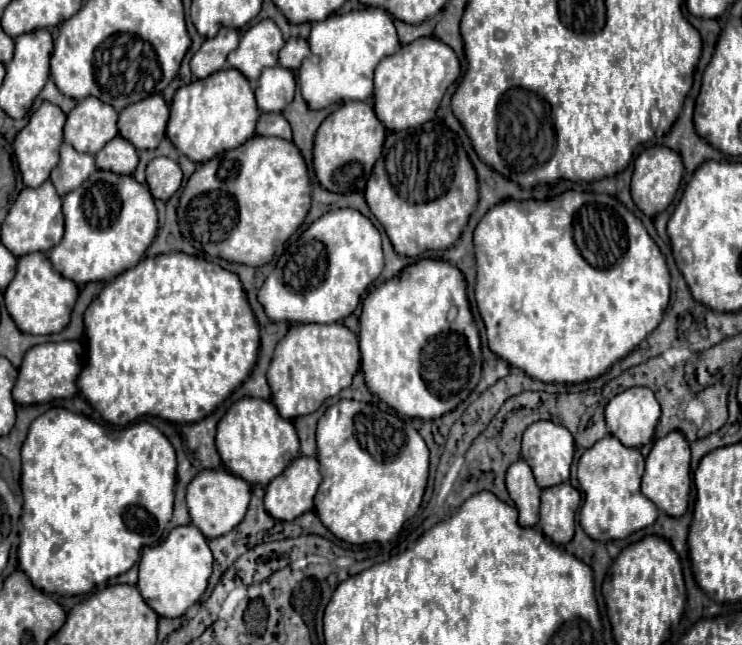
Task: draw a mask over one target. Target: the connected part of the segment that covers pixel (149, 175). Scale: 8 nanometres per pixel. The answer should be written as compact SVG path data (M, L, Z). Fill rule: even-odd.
M156 157L146 167L146 181L154 199L168 201L182 183L182 171L176 161L168 157Z

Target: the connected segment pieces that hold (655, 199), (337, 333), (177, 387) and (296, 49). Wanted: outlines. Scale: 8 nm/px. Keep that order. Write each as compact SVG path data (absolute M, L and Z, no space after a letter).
M650 147L650 149L642 151L634 163L634 175L632 175L632 185L630 185L630 193L632 193L636 207L648 217L656 217L658 213L666 211L676 195L682 173L684 173L682 159L672 149Z
M342 323L330 325L290 325L286 337L278 343L274 359L268 369L268 385L272 389L272 403L282 419L296 419L318 411L318 407L350 387L354 373L360 367L358 337Z
M168 253L168 255L156 255L156 257L146 257L142 259L134 269L128 269L126 273L118 275L114 281L110 281L100 295L88 305L84 313L84 323L86 323L86 345L88 345L88 359L86 365L82 367L78 375L78 389L84 395L84 399L102 415L104 421L112 425L128 425L130 421L138 419L140 415L154 415L160 419L166 419L170 423L196 423L202 421L206 415L210 415L236 387L244 383L244 379L250 375L258 347L260 347L260 337L258 337L258 327L256 319L252 315L252 309L248 305L246 293L242 289L242 283L236 273L222 269L216 263L210 263L206 259L196 259L186 253Z
M292 37L286 41L286 45L282 47L280 51L280 65L284 69L290 69L290 71L298 71L302 61L310 57L310 47L306 43L306 39L300 39L300 37Z

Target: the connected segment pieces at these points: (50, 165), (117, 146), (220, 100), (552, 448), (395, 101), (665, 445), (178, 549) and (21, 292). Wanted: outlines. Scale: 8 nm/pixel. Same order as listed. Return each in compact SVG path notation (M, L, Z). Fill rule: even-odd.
M44 101L30 117L28 125L16 135L16 141L14 141L14 155L16 155L16 161L18 161L18 169L20 169L20 175L22 175L22 181L26 187L38 187L42 185L52 169L58 165L58 149L62 145L62 129L64 129L64 121L66 121L66 115L62 113L60 107Z
M120 135L102 149L102 153L96 155L96 167L112 173L122 173L122 175L132 175L138 165L138 151L134 145L130 145L126 139Z
M222 69L206 79L182 85L172 101L170 121L166 127L168 139L174 147L194 163L204 163L218 153L230 151L250 137L254 137L254 125L258 121L258 105L254 101L254 91L246 77L236 69Z
M536 421L524 431L522 457L530 465L534 479L542 489L560 485L570 479L570 465L572 465L572 457L574 457L574 439L572 439L570 431L562 425L556 425L552 421Z
M422 37L404 45L398 53L384 57L374 71L374 111L390 131L418 127L436 115L446 89L460 77L456 53L436 37Z
M674 431L658 439L646 457L646 473L642 477L642 493L666 515L680 517L688 509L690 499L690 447L682 433Z
M194 525L176 527L170 531L166 541L156 547L146 547L138 565L138 591L146 605L156 611L158 617L182 617L206 591L212 573L212 551L208 539Z
M28 253L18 257L18 269L12 283L4 291L6 309L22 333L52 335L60 333L70 323L70 313L76 303L78 289L72 281L66 281L60 273L54 273L44 253Z

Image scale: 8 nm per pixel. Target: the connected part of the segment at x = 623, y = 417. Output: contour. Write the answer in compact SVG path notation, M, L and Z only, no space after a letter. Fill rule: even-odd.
M646 387L626 389L606 407L606 423L610 435L626 447L642 447L654 437L660 419L656 395Z

